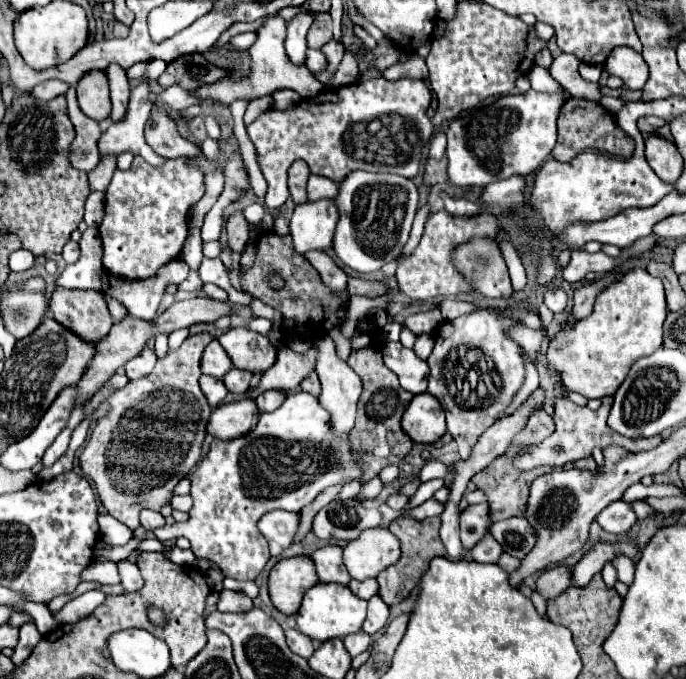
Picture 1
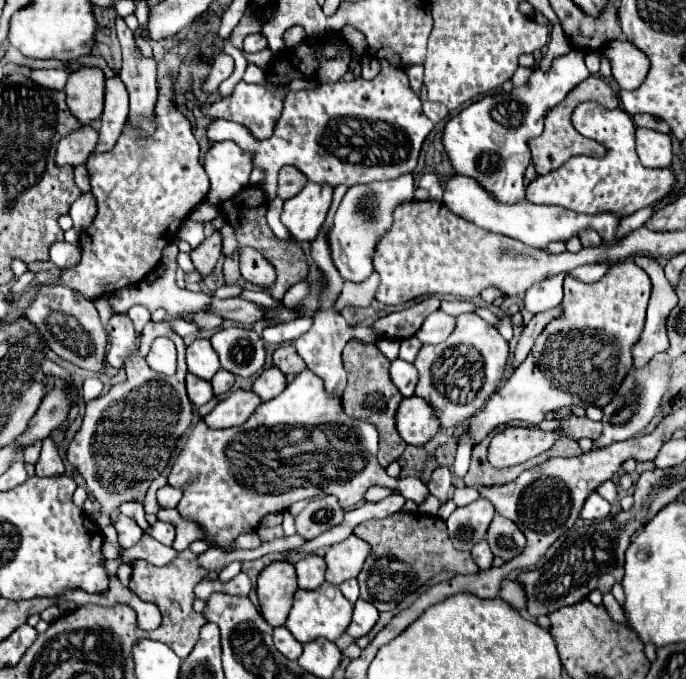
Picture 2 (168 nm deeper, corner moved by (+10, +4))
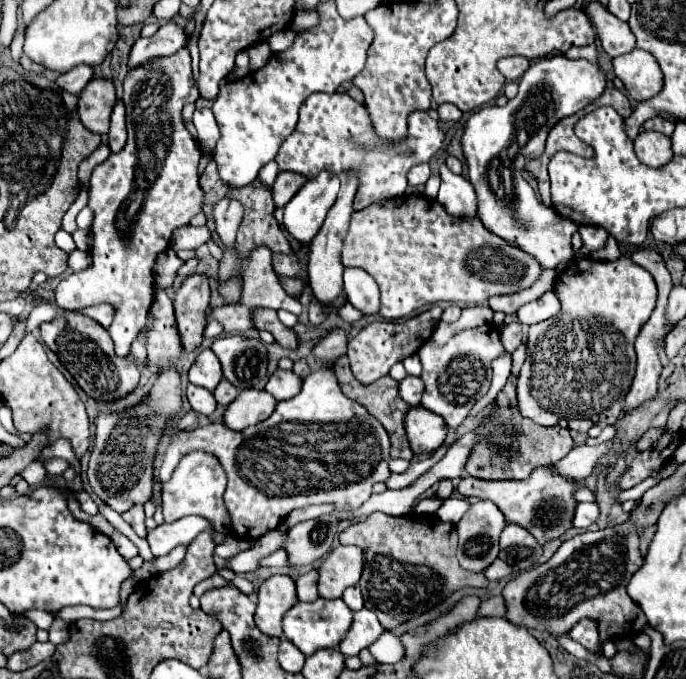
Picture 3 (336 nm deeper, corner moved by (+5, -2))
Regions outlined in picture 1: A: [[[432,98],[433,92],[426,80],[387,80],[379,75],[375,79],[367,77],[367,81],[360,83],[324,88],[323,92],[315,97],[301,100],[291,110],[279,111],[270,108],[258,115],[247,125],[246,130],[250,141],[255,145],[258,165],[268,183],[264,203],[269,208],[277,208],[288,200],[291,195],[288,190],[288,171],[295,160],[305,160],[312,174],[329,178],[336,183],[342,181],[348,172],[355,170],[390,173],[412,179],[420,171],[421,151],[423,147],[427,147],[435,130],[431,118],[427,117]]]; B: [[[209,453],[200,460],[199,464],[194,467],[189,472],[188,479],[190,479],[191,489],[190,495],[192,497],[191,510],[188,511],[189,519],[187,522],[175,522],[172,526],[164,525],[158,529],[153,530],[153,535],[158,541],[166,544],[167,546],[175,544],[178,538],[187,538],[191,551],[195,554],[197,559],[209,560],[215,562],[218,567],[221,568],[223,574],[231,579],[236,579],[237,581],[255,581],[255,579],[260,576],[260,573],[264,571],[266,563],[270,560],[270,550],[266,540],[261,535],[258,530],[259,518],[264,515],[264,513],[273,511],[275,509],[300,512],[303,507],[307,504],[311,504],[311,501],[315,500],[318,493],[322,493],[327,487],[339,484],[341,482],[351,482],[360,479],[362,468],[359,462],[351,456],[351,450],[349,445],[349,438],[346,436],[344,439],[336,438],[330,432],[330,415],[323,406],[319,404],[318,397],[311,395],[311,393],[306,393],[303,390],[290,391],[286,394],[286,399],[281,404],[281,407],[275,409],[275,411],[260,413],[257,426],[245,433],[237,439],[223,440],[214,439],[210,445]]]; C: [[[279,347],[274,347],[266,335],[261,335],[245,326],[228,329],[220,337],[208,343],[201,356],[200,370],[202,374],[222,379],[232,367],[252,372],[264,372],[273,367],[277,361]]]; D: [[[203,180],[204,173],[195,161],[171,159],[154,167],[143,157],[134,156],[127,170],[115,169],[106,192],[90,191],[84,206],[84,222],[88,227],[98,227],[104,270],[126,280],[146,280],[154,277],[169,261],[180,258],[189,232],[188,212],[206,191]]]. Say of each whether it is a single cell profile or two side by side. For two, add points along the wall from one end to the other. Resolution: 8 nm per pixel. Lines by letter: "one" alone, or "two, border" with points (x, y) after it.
A: one
B: one
C: two, border (218, 339), (219, 344), (234, 365)
D: two, border (105, 192), (103, 216), (98, 226)

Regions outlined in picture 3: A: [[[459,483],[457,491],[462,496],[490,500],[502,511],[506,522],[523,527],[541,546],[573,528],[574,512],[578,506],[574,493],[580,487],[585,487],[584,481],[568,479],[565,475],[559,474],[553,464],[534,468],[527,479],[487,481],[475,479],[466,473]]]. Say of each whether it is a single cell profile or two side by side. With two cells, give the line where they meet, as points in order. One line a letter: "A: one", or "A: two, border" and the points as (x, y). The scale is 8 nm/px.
A: one

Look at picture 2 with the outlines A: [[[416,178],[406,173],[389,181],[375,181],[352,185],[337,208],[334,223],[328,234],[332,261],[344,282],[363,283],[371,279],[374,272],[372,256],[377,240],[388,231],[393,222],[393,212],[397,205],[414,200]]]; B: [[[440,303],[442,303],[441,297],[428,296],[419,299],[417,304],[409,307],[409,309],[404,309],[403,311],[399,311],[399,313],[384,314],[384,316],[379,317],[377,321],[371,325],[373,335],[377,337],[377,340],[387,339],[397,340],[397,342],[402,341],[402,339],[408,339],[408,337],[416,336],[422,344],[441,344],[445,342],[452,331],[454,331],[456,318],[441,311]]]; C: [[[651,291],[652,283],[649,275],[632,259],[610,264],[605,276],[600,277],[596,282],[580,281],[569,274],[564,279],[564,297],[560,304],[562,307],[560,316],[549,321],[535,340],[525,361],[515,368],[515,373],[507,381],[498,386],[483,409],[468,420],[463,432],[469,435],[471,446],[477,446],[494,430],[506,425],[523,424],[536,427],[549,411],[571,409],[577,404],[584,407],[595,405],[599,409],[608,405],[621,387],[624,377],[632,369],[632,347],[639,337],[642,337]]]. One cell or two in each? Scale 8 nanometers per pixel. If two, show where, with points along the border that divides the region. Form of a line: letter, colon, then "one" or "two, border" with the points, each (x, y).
A: one
B: two, border (439, 309), (434, 310), (424, 320), (416, 331), (416, 335)
C: one

